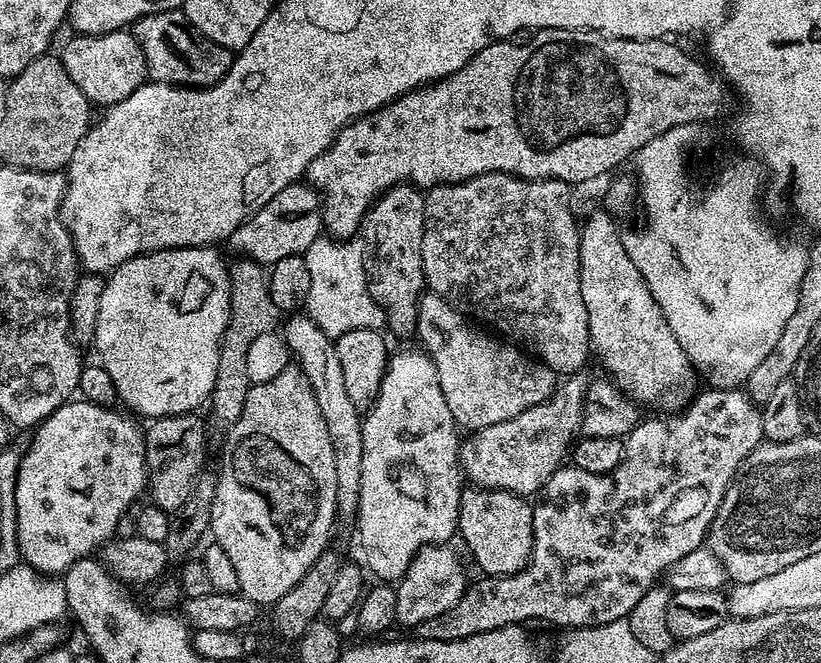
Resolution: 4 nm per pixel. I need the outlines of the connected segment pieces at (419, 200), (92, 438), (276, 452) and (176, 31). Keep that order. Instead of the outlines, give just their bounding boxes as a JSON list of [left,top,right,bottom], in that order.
[[362,184,426,336],[14,398,146,574],[210,367,336,606],[131,11,233,88]]

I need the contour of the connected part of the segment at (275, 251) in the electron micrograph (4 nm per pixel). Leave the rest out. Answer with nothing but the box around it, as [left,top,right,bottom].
[227,182,322,266]

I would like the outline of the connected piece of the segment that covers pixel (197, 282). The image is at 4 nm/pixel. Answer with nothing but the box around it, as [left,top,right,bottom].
[94,247,230,418]

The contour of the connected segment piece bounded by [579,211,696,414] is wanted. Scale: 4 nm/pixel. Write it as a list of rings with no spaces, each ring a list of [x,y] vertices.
[[[592,212],[579,225],[580,230],[580,285],[582,286],[582,302],[586,302],[586,310],[588,311],[588,321],[590,322],[590,338],[592,339],[591,351],[598,359],[604,363],[604,368],[609,377],[614,381],[617,388],[628,396],[630,399],[636,401],[641,406],[649,404],[652,408],[665,408],[663,411],[672,414],[686,408],[695,397],[696,374],[695,367],[682,346],[678,343],[678,338],[674,338],[674,334],[670,330],[670,326],[666,322],[666,318],[662,314],[662,310],[658,306],[658,302],[654,302],[654,294],[650,294],[650,286],[642,278],[642,274],[638,270],[638,266],[634,266],[634,262],[630,258],[630,254],[626,254],[626,246],[624,245],[624,237],[621,229],[616,229],[616,224],[612,221],[613,213],[608,212]]]

